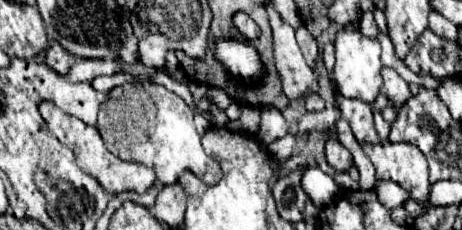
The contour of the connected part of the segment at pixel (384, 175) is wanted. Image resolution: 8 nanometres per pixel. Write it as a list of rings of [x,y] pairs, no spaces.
[[[360,144],[376,166],[378,180],[390,180],[410,192],[410,196],[426,204],[430,190],[428,164],[424,154],[412,144]]]

